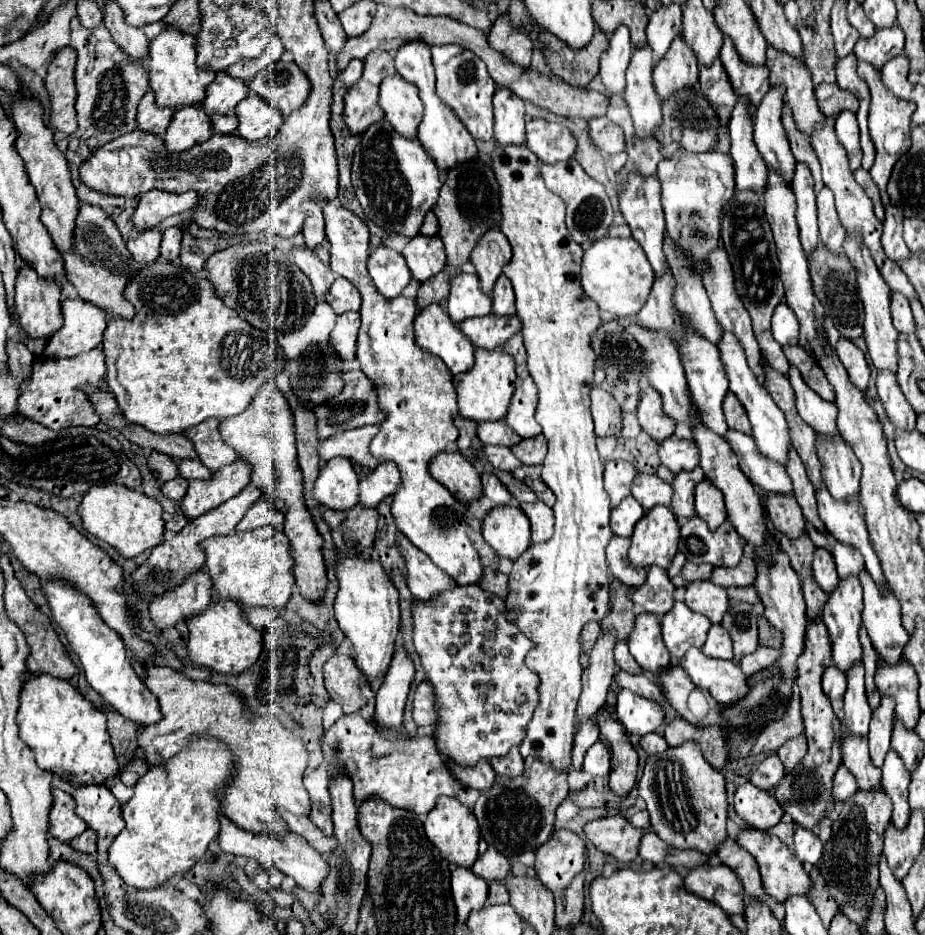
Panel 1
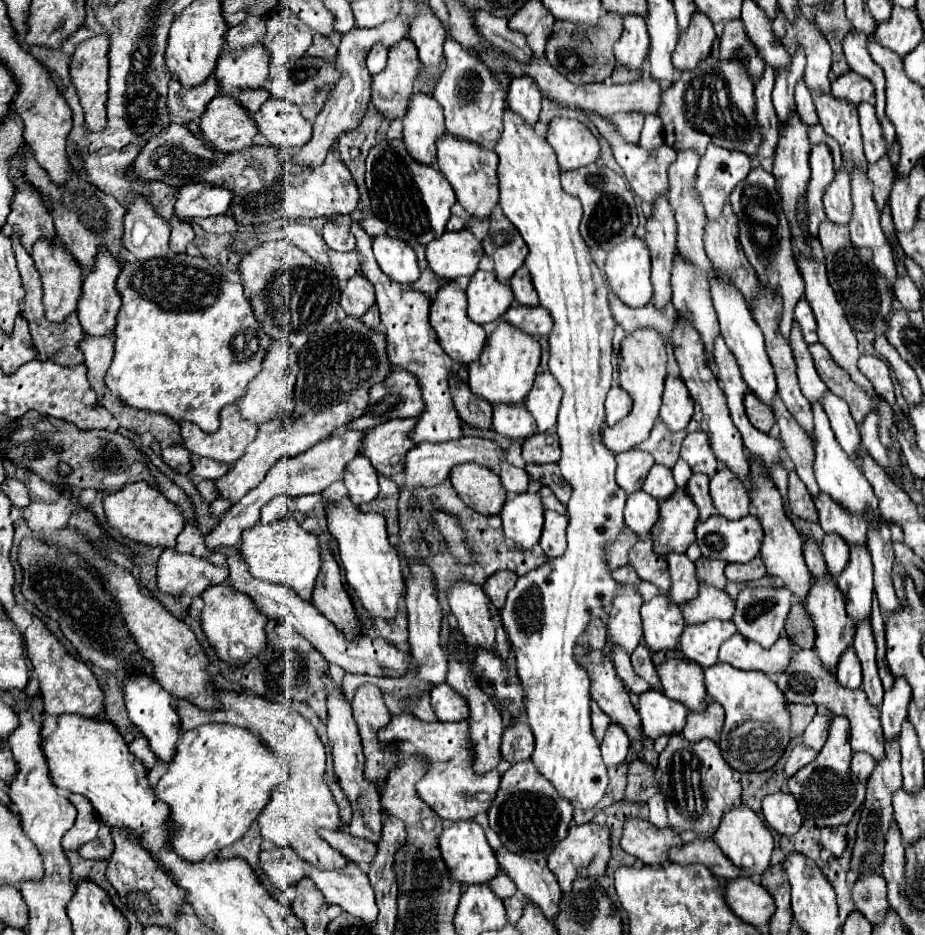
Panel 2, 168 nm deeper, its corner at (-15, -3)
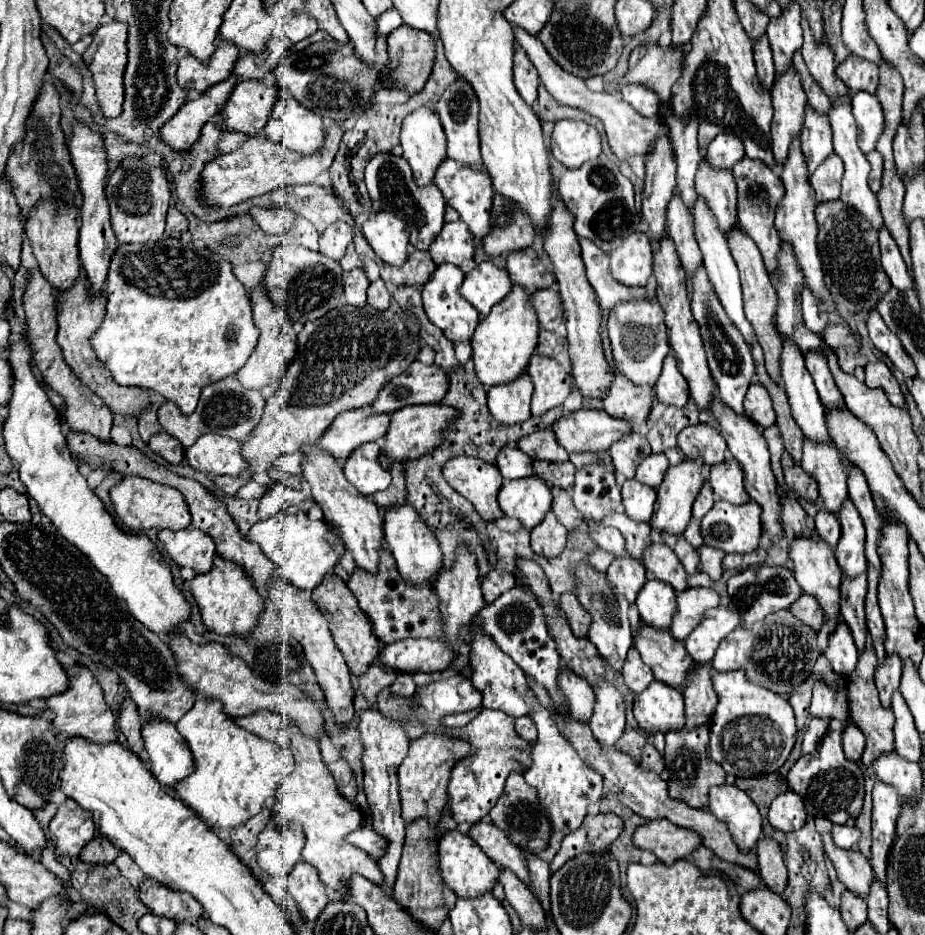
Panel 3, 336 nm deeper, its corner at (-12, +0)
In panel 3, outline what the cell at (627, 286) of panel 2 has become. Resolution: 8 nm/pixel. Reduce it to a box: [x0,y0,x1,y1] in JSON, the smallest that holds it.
[609,232,653,286]

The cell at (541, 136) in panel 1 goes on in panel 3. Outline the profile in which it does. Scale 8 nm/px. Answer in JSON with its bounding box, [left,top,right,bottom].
[551,120,601,168]

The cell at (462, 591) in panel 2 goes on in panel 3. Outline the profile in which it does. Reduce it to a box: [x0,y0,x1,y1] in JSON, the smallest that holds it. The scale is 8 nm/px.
[471,634,533,718]

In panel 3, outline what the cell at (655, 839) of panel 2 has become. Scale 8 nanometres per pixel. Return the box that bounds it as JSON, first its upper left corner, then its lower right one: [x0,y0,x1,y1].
[633,820,703,866]

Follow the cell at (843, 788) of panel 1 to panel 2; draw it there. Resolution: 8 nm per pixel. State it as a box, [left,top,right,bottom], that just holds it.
[852,755,876,783]

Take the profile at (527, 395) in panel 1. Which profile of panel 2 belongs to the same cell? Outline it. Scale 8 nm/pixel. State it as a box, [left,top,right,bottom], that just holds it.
[524,373,560,433]

